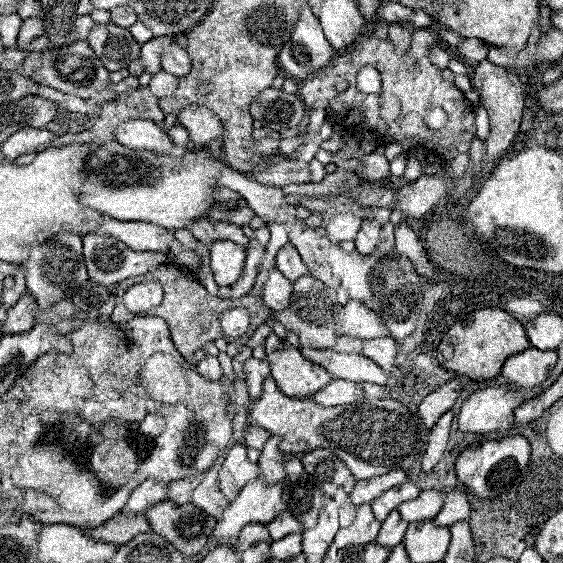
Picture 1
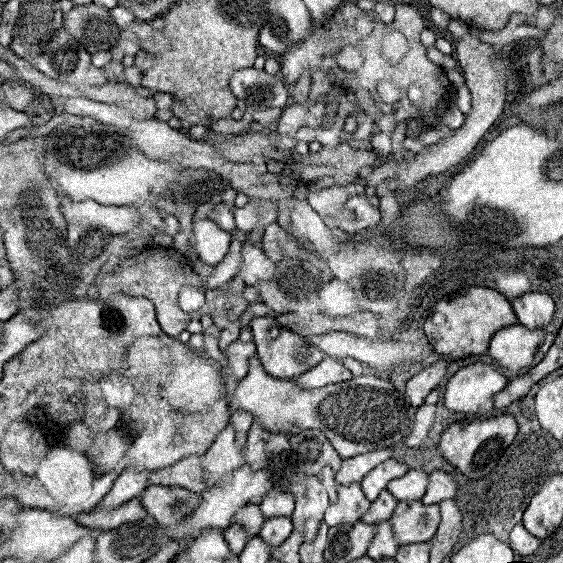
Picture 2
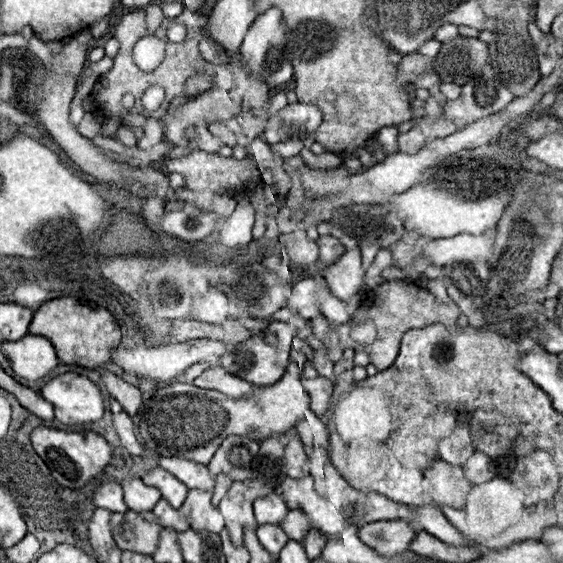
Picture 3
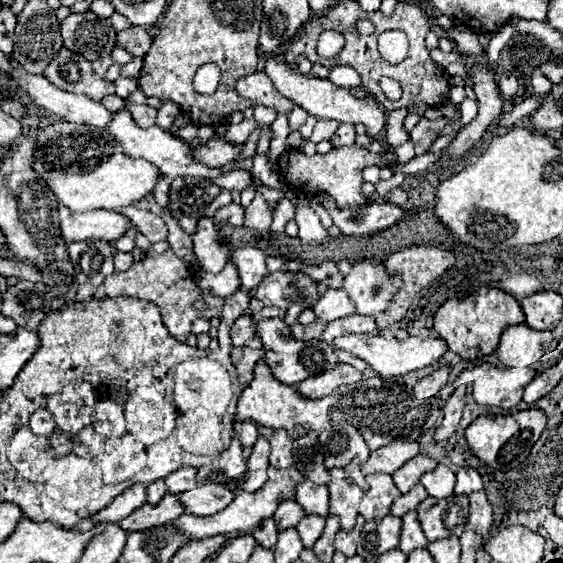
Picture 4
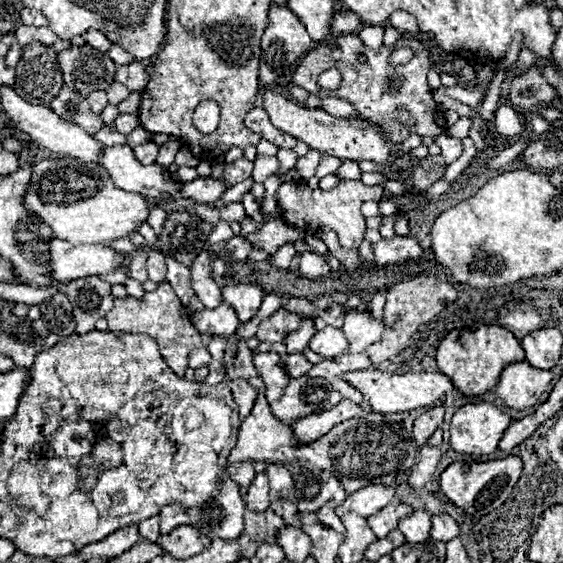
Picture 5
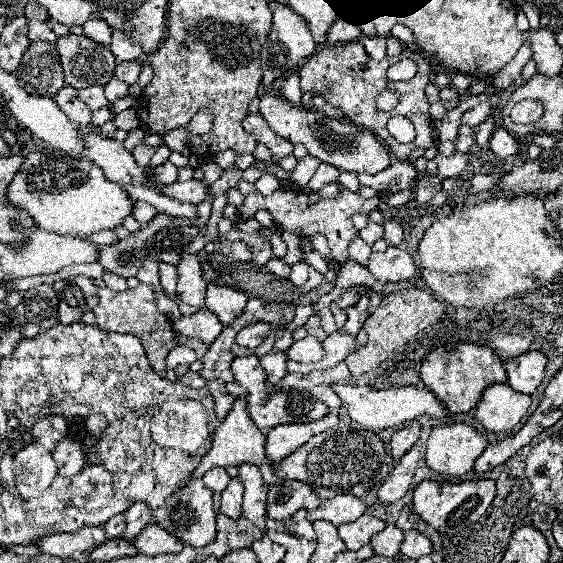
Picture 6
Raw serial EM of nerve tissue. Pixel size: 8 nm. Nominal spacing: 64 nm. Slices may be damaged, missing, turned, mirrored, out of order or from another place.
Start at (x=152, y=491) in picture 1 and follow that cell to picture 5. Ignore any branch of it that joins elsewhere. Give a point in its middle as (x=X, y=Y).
(x=117, y=544)

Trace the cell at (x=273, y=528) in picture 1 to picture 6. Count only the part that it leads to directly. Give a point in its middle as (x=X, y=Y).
(x=269, y=554)

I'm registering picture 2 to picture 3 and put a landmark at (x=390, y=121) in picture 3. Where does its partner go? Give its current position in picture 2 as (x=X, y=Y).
(x=161, y=87)

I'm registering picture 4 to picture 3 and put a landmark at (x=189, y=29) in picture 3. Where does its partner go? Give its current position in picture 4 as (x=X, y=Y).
(x=353, y=24)

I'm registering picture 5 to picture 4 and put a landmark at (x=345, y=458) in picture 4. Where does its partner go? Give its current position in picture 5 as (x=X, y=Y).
(x=323, y=502)

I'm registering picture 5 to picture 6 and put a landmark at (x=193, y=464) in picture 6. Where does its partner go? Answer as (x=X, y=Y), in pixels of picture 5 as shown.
(x=216, y=462)

